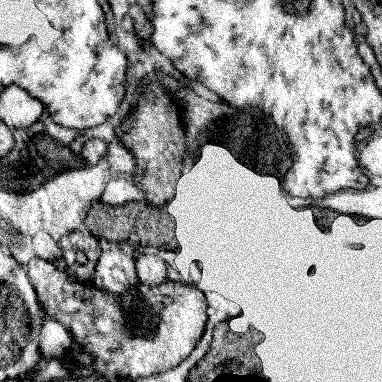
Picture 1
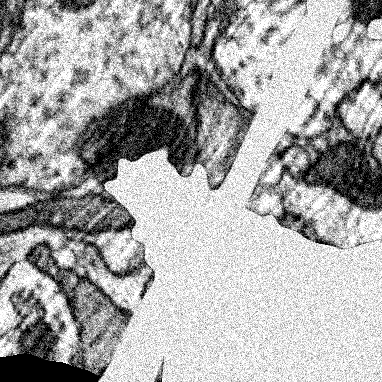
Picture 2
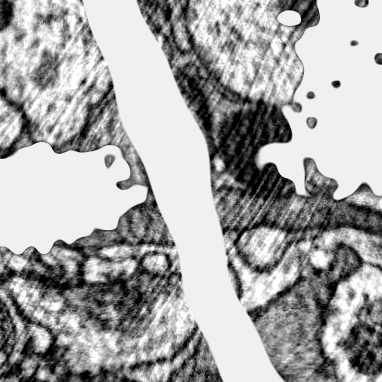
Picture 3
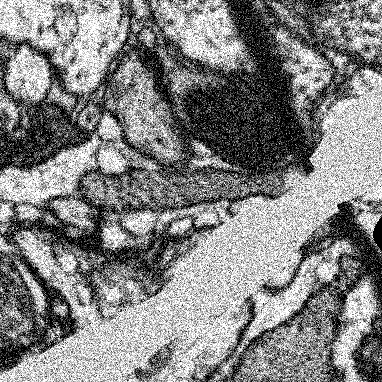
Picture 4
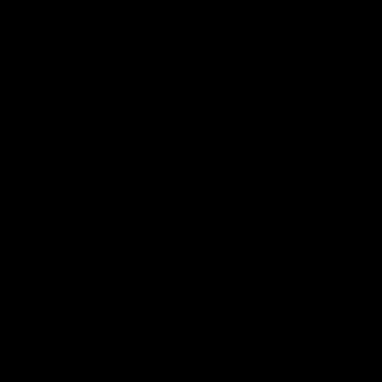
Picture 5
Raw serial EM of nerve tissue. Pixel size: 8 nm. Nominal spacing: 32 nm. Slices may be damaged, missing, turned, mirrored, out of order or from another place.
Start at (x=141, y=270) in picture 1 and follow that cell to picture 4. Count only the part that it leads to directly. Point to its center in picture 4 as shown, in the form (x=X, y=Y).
(x=182, y=228)

